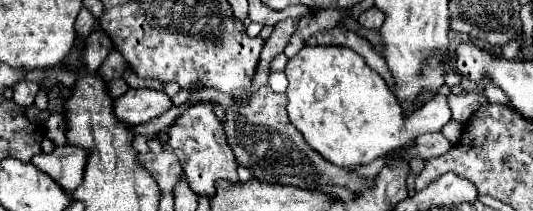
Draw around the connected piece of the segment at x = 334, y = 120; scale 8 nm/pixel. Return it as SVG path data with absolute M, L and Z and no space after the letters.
M302 47L296 57L288 59L284 73L290 83L286 91L290 121L304 135L306 143L312 149L316 149L330 163L344 169L368 165L378 157L384 157L400 147L406 147L418 135L440 131L452 119L448 101L444 95L436 95L432 101L422 105L422 109L404 115L402 105L398 105L398 99L388 89L386 81L364 63L364 57L360 57L358 53L346 47Z

